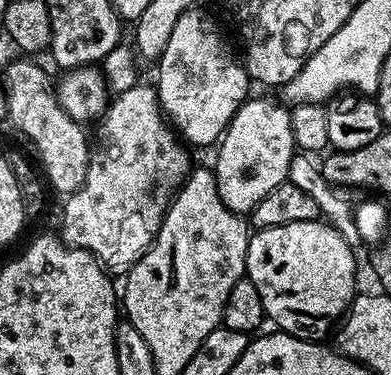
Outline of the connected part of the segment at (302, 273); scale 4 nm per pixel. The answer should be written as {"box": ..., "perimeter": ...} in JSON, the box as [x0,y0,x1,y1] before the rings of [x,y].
{"box":[245,222,357,340],"perimeter":[[[289,222],[289,226],[258,229],[251,236],[245,276],[257,286],[265,317],[278,331],[315,340],[346,313],[357,295],[355,256],[345,238],[328,222]]]}

